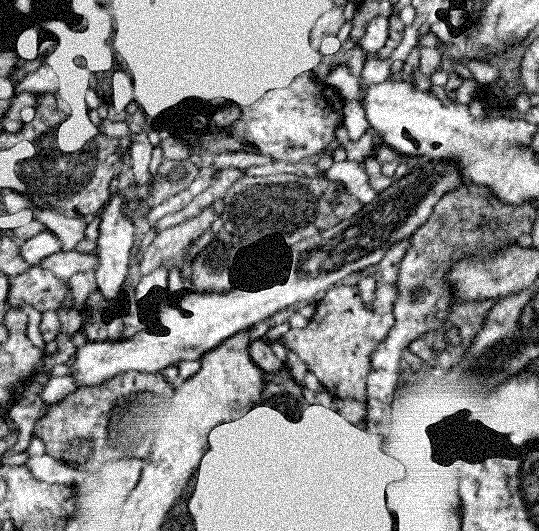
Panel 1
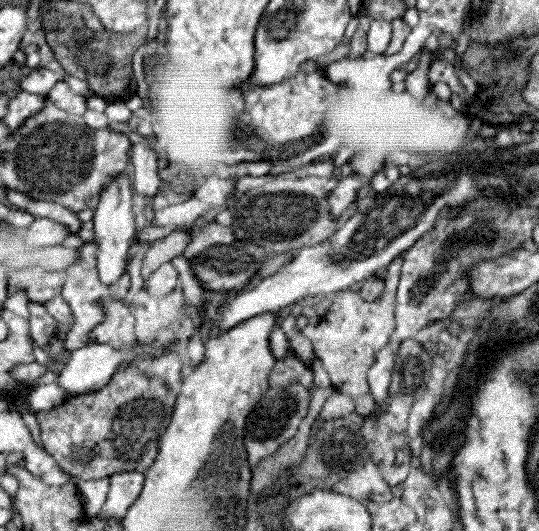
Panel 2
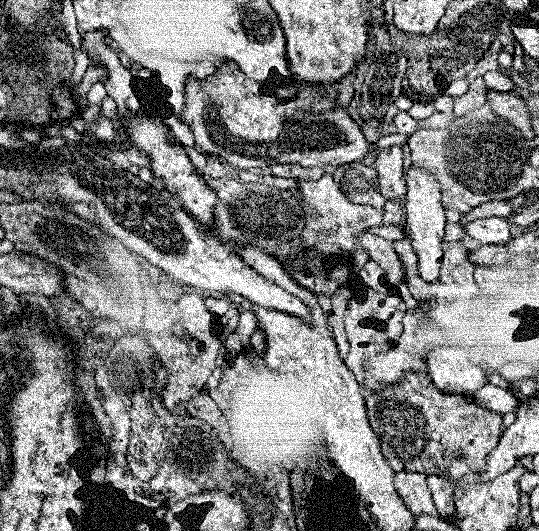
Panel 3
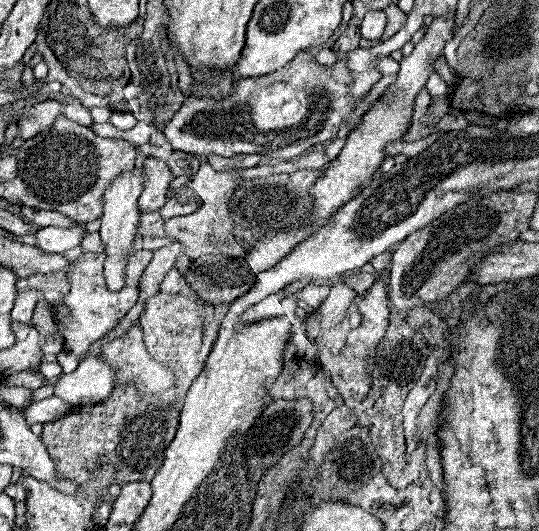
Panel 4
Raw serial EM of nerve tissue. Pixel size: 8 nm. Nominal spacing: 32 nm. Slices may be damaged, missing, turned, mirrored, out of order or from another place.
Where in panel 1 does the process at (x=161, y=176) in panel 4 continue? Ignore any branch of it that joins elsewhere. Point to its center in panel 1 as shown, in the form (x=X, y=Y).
(x=141, y=151)

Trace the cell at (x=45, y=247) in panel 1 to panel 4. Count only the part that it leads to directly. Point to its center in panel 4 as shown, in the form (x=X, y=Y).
(x=51, y=239)

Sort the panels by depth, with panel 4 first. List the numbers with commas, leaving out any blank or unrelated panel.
4, 3, 2, 1

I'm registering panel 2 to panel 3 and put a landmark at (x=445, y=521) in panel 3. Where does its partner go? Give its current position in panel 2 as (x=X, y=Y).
(x=93, y=521)

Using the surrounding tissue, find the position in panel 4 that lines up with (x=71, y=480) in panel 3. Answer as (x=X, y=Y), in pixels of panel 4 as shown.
(x=461, y=470)

